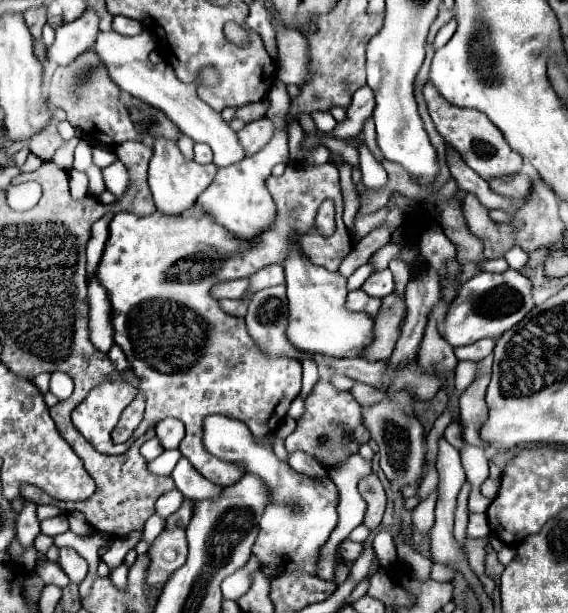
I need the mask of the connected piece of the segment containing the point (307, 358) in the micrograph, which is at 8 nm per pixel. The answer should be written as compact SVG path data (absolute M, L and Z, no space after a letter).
M277 285L277 287L269 287L263 291L257 291L251 299L249 299L249 311L245 317L247 323L247 331L253 337L253 341L257 341L257 347L267 355L267 357L291 357L301 361L303 365L303 393L301 397L307 397L309 391L313 389L313 385L319 379L317 373L317 363L313 361L311 353L305 353L301 349L297 349L295 345L289 345L289 339L285 337L285 329L287 329L287 317L289 317L289 307L287 307L287 295L285 295L285 285Z

